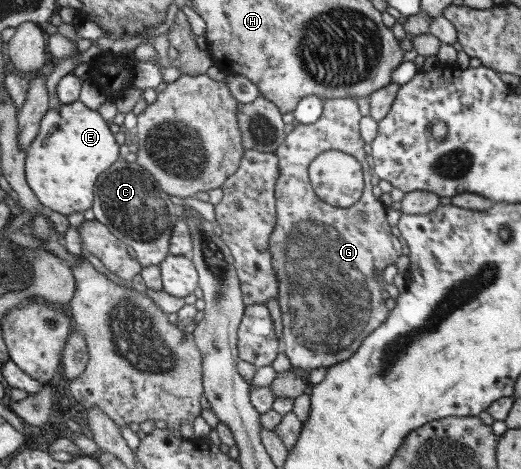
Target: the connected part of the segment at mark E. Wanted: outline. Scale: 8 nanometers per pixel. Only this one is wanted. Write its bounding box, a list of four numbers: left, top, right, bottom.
[25,101,123,215]

